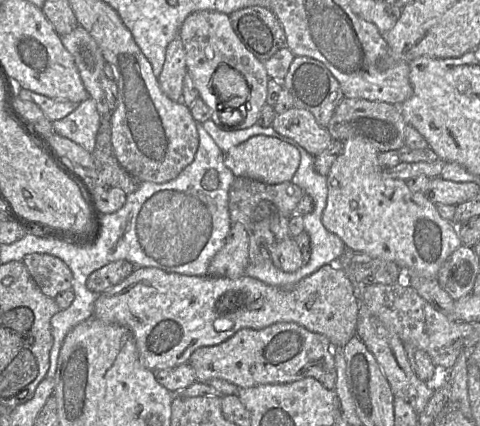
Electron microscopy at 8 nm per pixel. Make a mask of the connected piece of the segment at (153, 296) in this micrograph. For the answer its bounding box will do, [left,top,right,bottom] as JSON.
[93,264,358,370]

